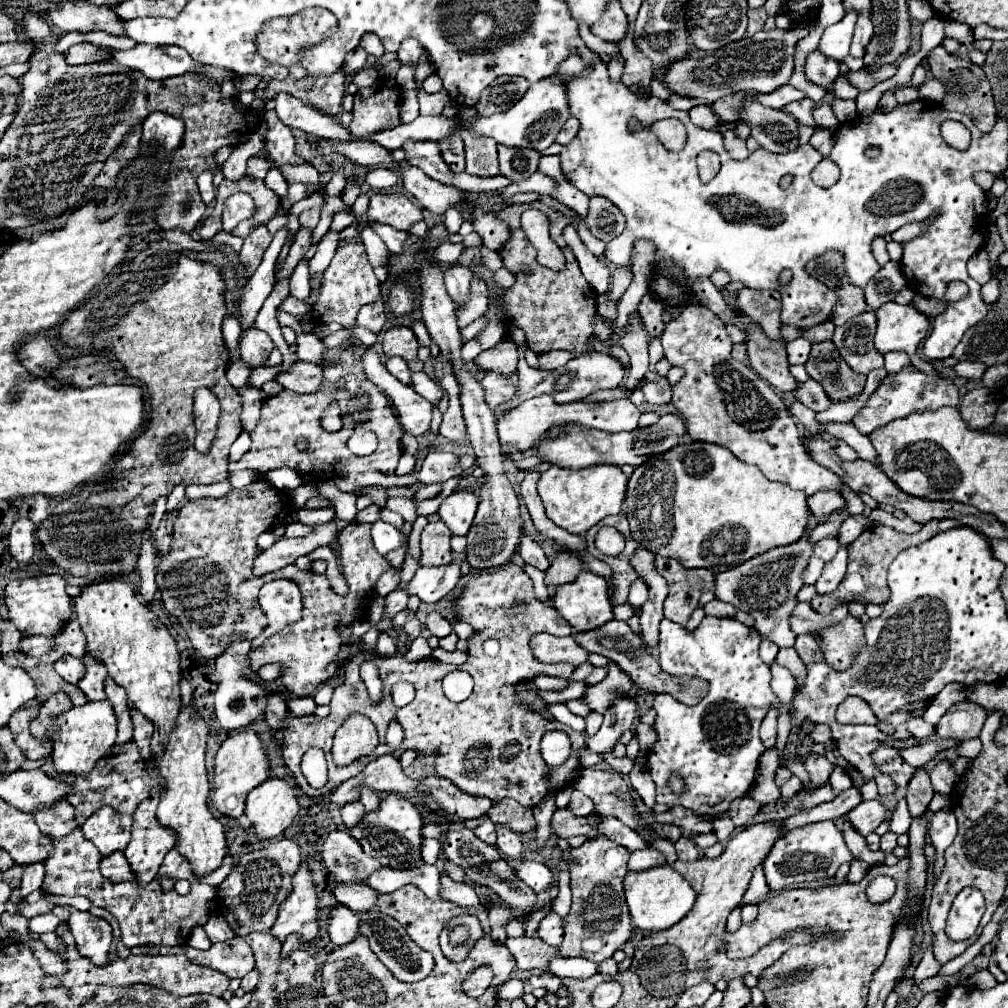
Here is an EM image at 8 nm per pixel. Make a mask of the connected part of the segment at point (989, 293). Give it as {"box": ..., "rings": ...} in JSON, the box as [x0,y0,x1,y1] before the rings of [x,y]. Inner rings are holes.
{"box":[982,279,1000,305],"rings":[[[990,279],[986,285],[982,285],[982,301],[986,305],[992,305],[998,299],[998,291],[1000,291],[998,279]]]}

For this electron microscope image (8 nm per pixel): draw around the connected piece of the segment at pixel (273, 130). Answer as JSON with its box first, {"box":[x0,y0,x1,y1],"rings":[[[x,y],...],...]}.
{"box":[264,111,304,165],"rings":[[[266,111],[264,113],[264,121],[268,125],[268,153],[272,157],[272,161],[276,161],[276,165],[284,165],[284,163],[304,163],[302,157],[298,157],[294,153],[294,135],[290,131],[290,127],[286,127],[276,111]]]}

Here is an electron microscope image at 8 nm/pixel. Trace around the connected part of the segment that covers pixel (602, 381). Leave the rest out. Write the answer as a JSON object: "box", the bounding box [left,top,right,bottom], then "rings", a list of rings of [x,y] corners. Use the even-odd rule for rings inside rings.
{"box":[494,351,626,419],"rings":[[[590,351],[586,355],[574,357],[564,367],[558,367],[554,371],[530,369],[526,359],[520,357],[518,359],[518,399],[512,399],[508,403],[500,403],[494,409],[494,415],[496,415],[496,419],[500,419],[506,411],[512,411],[514,407],[524,403],[526,399],[532,399],[532,397],[538,397],[538,395],[544,395],[544,393],[552,395],[556,403],[582,401],[584,397],[588,397],[590,393],[594,393],[598,389],[616,389],[616,387],[620,387],[624,375],[626,375],[624,365],[618,359],[614,359],[612,355],[606,355],[606,353],[598,353],[598,351]]]}

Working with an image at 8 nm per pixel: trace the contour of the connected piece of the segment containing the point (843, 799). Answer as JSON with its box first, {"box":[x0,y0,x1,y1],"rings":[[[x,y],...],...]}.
{"box":[780,787,862,833],"rings":[[[850,787],[848,791],[840,793],[834,801],[830,803],[822,803],[810,811],[800,811],[784,821],[780,821],[780,827],[782,827],[782,833],[788,833],[792,829],[798,829],[798,827],[804,827],[804,825],[810,825],[810,823],[818,823],[818,821],[826,821],[826,819],[840,819],[844,817],[852,807],[856,807],[858,803],[862,803],[862,795],[858,789]]]}

